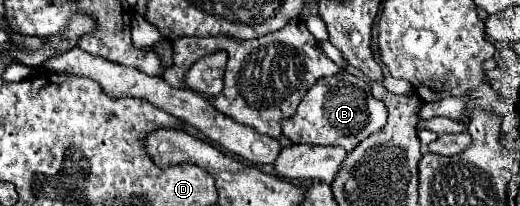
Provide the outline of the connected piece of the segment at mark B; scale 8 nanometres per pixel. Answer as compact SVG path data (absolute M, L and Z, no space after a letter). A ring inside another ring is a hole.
M339 72L335 76L321 78L311 90L307 90L297 112L281 120L281 132L293 144L341 146L351 152L361 140L371 136L375 130L381 130L385 122L387 108L381 100L371 96L369 84L349 72Z

